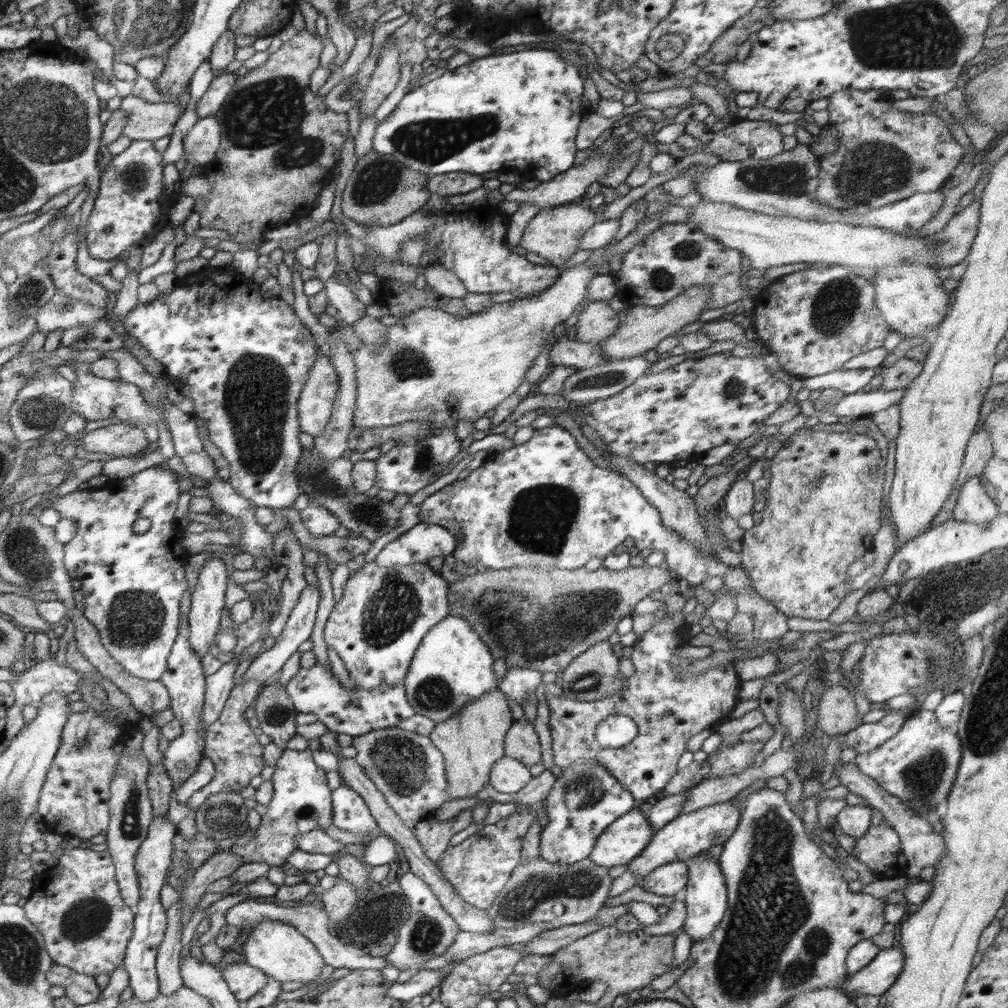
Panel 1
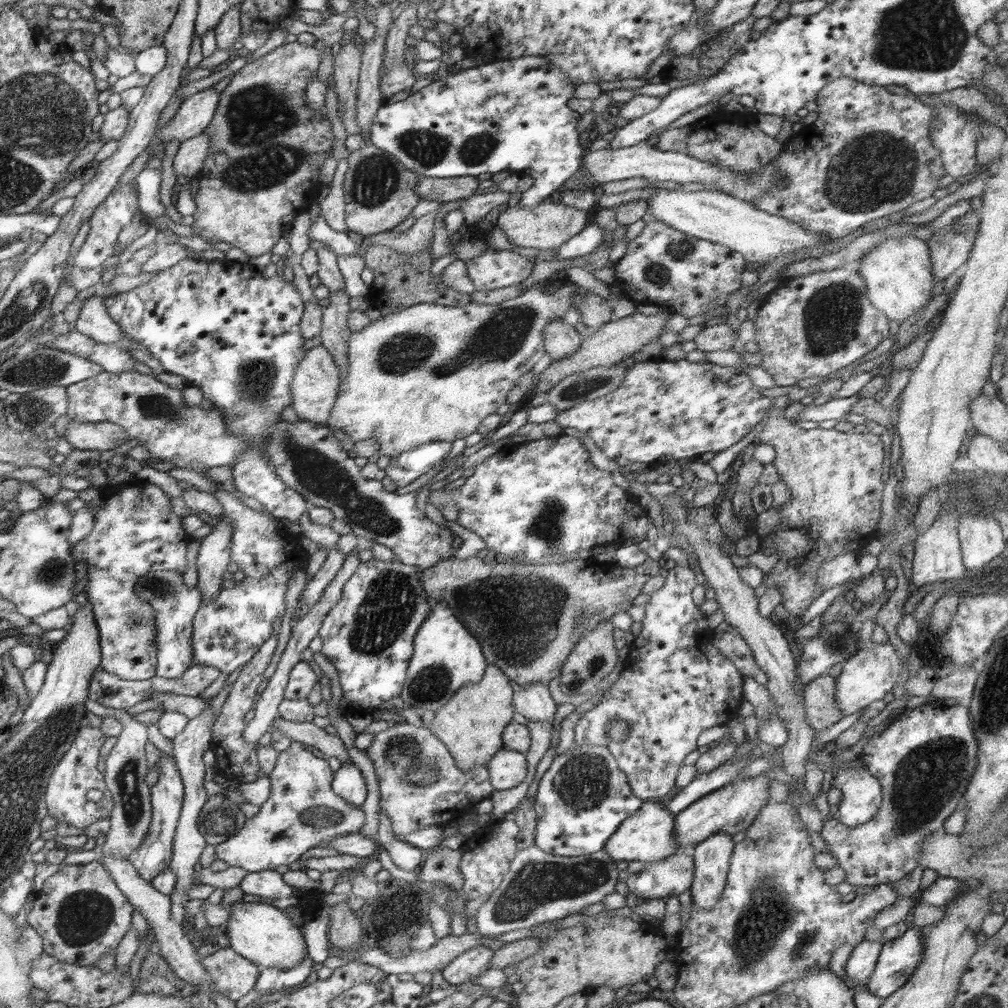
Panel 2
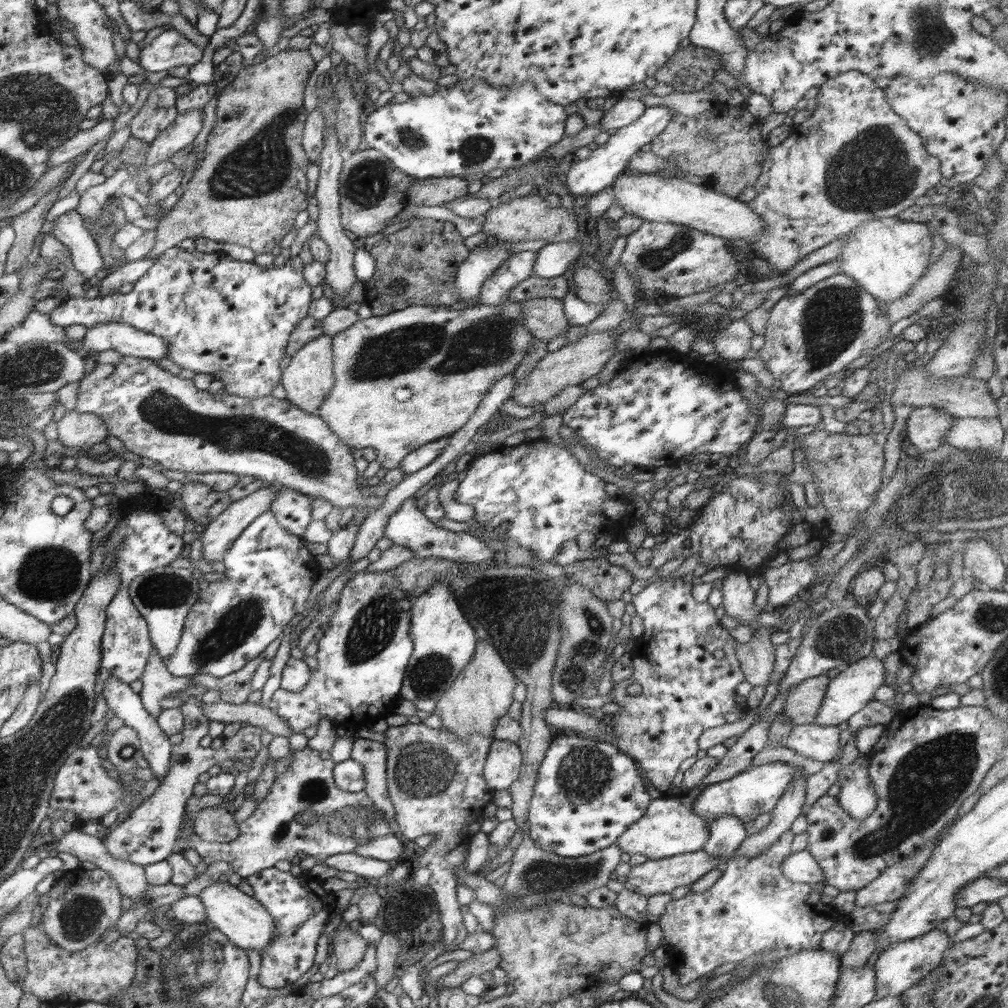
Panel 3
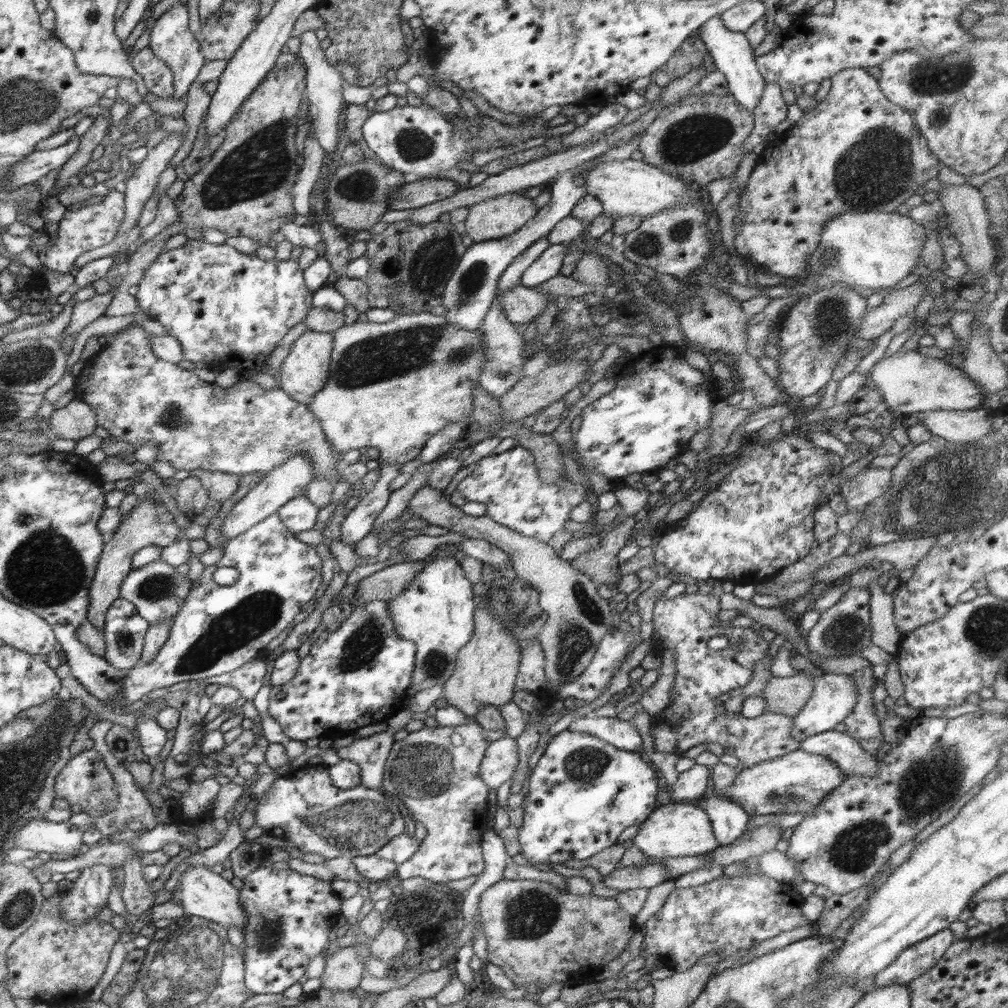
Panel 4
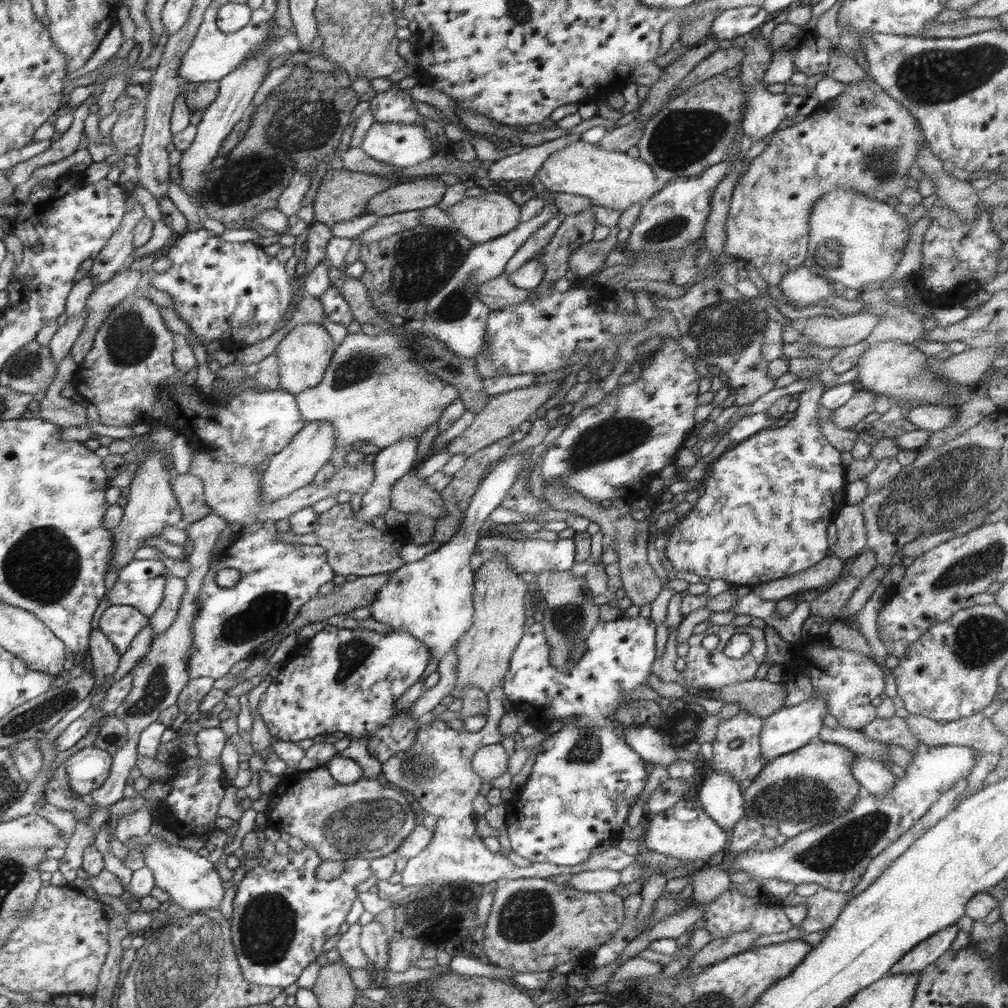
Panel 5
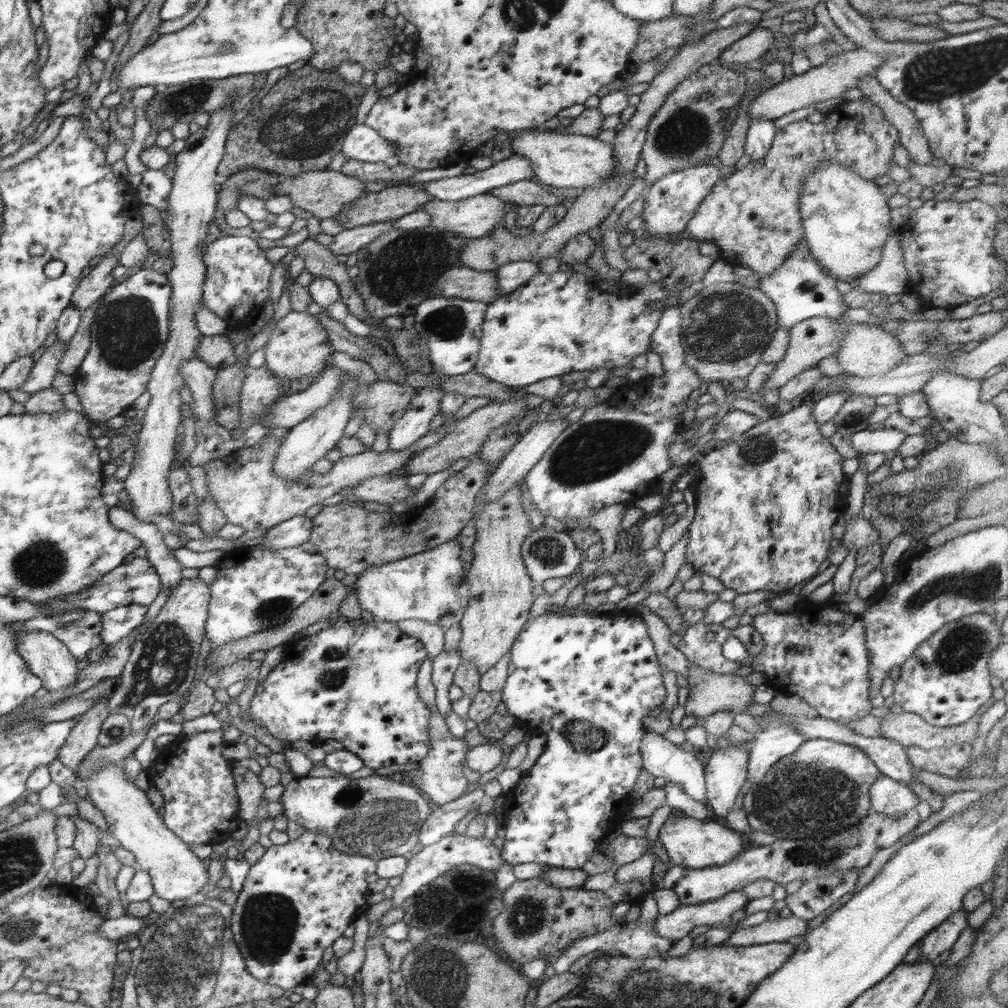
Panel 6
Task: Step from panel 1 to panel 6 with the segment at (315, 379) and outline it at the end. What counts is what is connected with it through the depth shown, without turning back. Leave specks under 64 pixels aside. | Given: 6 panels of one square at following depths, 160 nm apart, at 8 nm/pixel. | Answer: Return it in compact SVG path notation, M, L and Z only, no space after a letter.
M292 311L276 322L264 350L266 350L265 366L268 370L280 380L291 382L313 377L315 374L318 376L318 372L324 369L326 360L334 353L324 326L306 311Z

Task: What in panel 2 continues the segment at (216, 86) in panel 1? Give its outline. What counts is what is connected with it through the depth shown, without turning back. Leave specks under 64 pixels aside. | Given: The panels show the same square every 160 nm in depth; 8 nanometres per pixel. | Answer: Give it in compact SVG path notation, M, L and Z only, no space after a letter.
M214 87L192 94L184 99L178 112L159 134L162 144L169 140L184 142L205 132L218 107L221 92Z

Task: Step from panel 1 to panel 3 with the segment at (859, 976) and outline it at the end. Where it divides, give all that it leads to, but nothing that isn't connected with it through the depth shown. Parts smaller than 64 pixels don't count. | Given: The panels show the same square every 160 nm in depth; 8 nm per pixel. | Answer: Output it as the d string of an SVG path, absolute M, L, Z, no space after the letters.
M932 930L924 936L918 936L914 940L906 940L902 943L893 944L883 950L875 962L876 973L876 996L898 996L910 987L917 985L930 971L940 966L945 950L952 946L949 936L940 930Z

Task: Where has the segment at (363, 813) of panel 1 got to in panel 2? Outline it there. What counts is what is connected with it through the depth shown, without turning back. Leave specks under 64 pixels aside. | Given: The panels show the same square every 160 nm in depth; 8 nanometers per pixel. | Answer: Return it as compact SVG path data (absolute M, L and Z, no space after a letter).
M345 762L333 773L332 789L354 807L362 807L367 798L367 787L362 771L353 762Z

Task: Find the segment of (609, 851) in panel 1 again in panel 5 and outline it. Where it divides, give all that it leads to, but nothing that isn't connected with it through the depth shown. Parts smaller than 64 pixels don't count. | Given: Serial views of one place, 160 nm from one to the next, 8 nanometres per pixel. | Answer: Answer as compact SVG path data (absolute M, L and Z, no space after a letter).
M679 801L662 813L647 816L645 822L647 827L642 840L643 849L658 852L670 858L715 863L726 853L726 848L730 844L730 834L710 819L700 806L691 807L687 801Z

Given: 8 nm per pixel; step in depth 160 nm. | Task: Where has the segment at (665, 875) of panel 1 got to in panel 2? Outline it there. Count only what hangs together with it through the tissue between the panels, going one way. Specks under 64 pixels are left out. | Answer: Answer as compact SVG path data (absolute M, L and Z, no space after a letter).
M681 852L674 853L659 862L648 863L645 867L639 872L629 874L628 879L625 880L629 892L638 897L649 899L678 897L682 892L686 892L690 888L693 881L694 858Z

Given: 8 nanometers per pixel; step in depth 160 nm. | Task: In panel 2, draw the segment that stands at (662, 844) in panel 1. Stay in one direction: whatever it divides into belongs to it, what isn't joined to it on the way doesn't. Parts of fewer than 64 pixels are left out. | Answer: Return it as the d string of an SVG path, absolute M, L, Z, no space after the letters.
M761 774L754 779L736 780L736 783L726 784L723 788L701 797L700 800L676 815L674 835L680 845L679 851L688 848L688 846L698 845L716 833L728 833L728 835L734 836L745 832L770 800L769 790L772 779L772 776Z

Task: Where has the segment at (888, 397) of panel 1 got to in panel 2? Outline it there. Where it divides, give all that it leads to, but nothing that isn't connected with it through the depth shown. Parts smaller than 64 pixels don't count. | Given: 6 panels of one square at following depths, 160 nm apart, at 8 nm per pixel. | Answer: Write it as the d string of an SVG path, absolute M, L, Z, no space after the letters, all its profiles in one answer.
M859 396L848 398L836 398L822 405L809 405L806 409L797 410L796 422L802 420L812 420L812 422L824 422L824 420L837 420L842 422L851 412L852 407L859 401Z

